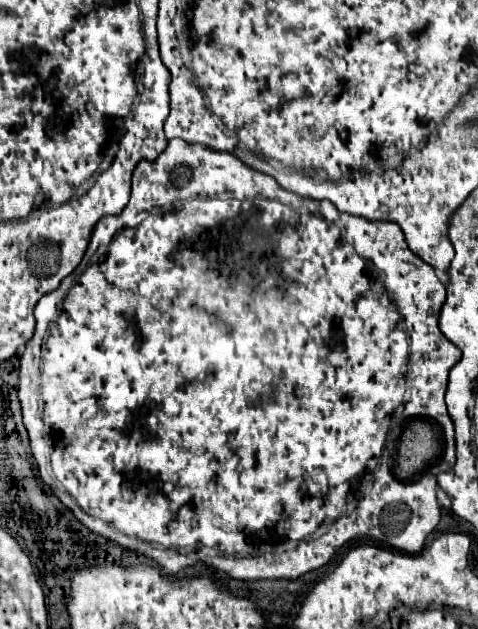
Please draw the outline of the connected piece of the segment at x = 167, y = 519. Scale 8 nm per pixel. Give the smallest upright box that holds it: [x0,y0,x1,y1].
[19,140,461,580]

